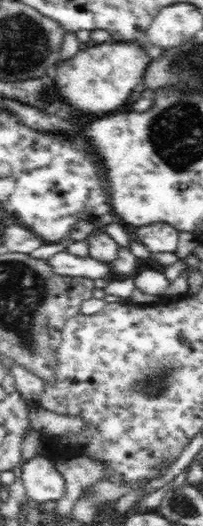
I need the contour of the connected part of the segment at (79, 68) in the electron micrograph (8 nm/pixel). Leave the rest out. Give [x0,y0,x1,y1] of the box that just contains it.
[55,40,151,115]

